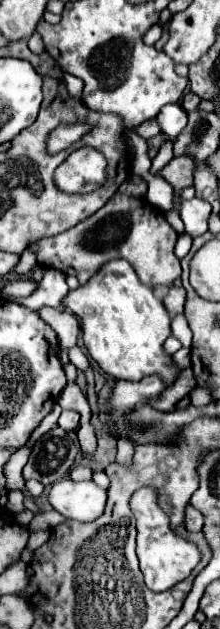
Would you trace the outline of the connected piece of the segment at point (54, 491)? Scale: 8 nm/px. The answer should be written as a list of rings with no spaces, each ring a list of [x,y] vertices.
[[[60,479],[50,487],[48,501],[66,519],[86,523],[98,519],[104,513],[106,491],[92,481],[76,483],[72,479]]]

